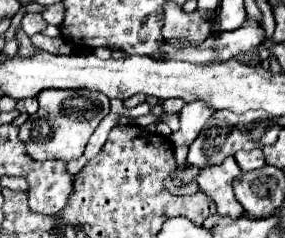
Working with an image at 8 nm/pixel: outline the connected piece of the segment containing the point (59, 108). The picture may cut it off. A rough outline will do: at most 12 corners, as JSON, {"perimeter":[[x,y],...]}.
{"perimeter":[[41,91],[19,129],[33,159],[71,161],[109,113],[99,91]]}

